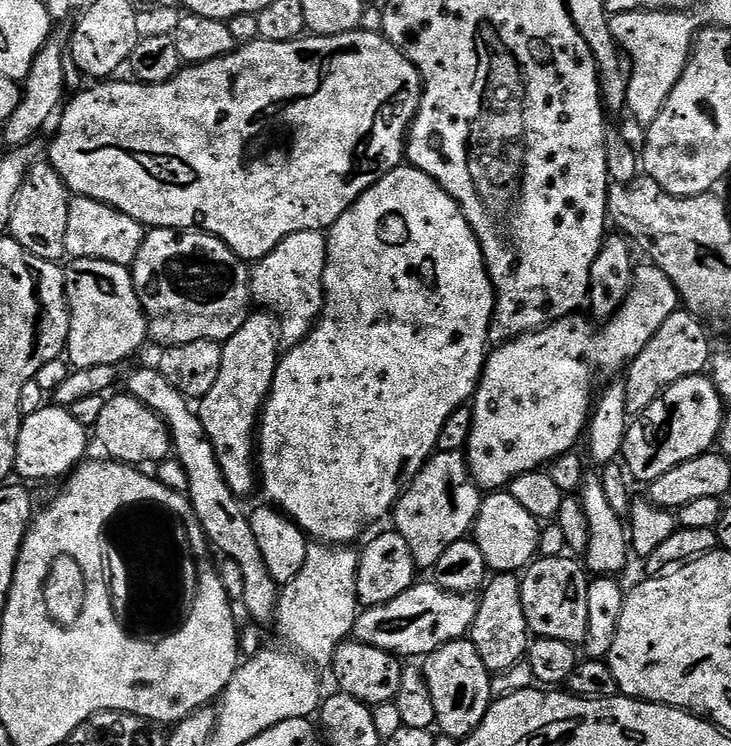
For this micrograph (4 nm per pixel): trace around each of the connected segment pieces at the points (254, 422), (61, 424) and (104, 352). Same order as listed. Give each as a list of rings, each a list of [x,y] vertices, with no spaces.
[[[267,310],[253,311],[247,322],[230,339],[223,341],[218,378],[210,394],[198,402],[198,415],[210,438],[210,446],[214,446],[218,466],[222,466],[226,486],[230,486],[232,493],[241,498],[247,498],[258,488],[258,468],[254,457],[258,447],[260,412],[272,390],[281,348],[280,326],[276,317]]]
[[[45,406],[34,414],[23,417],[16,443],[15,475],[20,475],[24,480],[59,481],[67,477],[85,459],[88,436],[90,440],[89,429],[83,428],[78,418],[74,418],[74,414],[66,408]]]
[[[72,260],[69,265],[64,268],[64,289],[72,315],[66,349],[69,365],[73,369],[120,366],[149,339],[148,319],[140,307],[131,271],[105,260]]]

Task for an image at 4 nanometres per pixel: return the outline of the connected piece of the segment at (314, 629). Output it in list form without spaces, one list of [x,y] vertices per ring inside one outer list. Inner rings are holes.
[[[309,543],[306,562],[298,576],[280,588],[280,598],[276,601],[274,625],[280,631],[280,636],[292,648],[297,648],[308,660],[316,664],[327,665],[331,661],[334,650],[343,641],[353,635],[356,617],[362,605],[358,598],[358,566],[360,552],[352,546],[337,546],[335,544]]]

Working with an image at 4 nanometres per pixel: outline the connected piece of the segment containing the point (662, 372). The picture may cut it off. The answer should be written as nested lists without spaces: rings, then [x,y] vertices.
[[[678,310],[670,318],[666,318],[666,322],[662,322],[662,330],[658,330],[658,334],[654,334],[654,338],[646,342],[642,354],[632,359],[626,369],[628,386],[626,402],[629,417],[639,416],[648,404],[659,398],[660,394],[677,379],[698,375],[709,367],[714,349],[708,345],[707,330],[699,323],[703,324],[695,315]]]

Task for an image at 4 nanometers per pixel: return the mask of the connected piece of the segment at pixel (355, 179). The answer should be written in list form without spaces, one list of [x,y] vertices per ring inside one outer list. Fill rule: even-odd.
[[[305,34],[299,40],[292,41],[291,44],[270,44],[267,42],[257,42],[254,44],[243,45],[242,50],[231,52],[231,54],[223,60],[211,60],[202,66],[184,66],[180,69],[180,74],[173,78],[167,84],[142,84],[139,82],[131,82],[132,84],[108,84],[112,82],[96,82],[92,88],[92,92],[80,92],[76,96],[76,100],[69,99],[68,116],[61,115],[60,133],[52,140],[52,156],[50,162],[54,166],[54,170],[60,172],[62,182],[67,186],[69,193],[76,196],[85,196],[86,198],[94,198],[103,204],[109,204],[112,208],[117,208],[120,212],[130,214],[130,218],[140,221],[141,224],[149,229],[154,228],[178,228],[181,230],[199,230],[208,232],[211,236],[219,238],[223,244],[227,244],[228,249],[236,253],[241,260],[245,262],[255,262],[261,260],[263,256],[270,250],[274,250],[274,246],[278,242],[282,242],[284,237],[290,234],[298,234],[309,230],[327,230],[332,227],[334,222],[338,222],[338,218],[342,218],[342,214],[346,211],[349,204],[353,204],[358,196],[364,193],[366,188],[372,187],[375,181],[381,180],[388,172],[392,172],[396,167],[403,165],[406,160],[406,133],[412,126],[412,118],[420,108],[420,93],[422,91],[422,81],[420,72],[417,68],[413,68],[412,64],[405,60],[402,53],[396,51],[393,44],[389,44],[383,34],[367,35],[367,34],[349,34],[347,36],[313,36]]]

